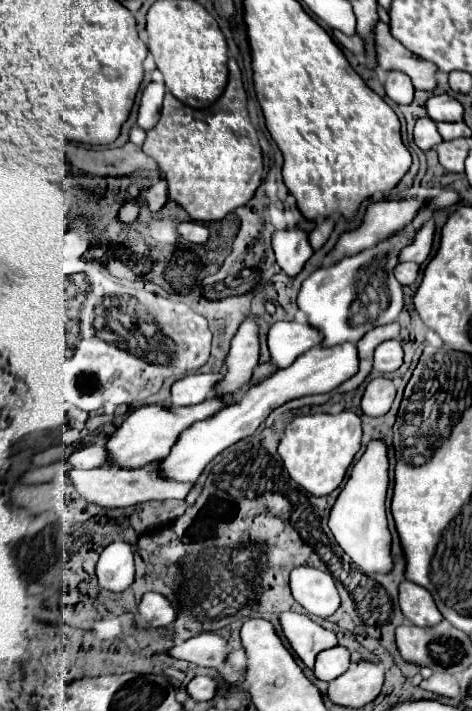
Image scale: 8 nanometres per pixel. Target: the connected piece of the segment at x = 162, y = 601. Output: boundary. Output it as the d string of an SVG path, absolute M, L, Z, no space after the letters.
M147 592L141 598L133 626L137 626L137 628L161 628L161 626L171 624L173 620L175 620L175 610L167 602L167 598L163 598L157 592Z

